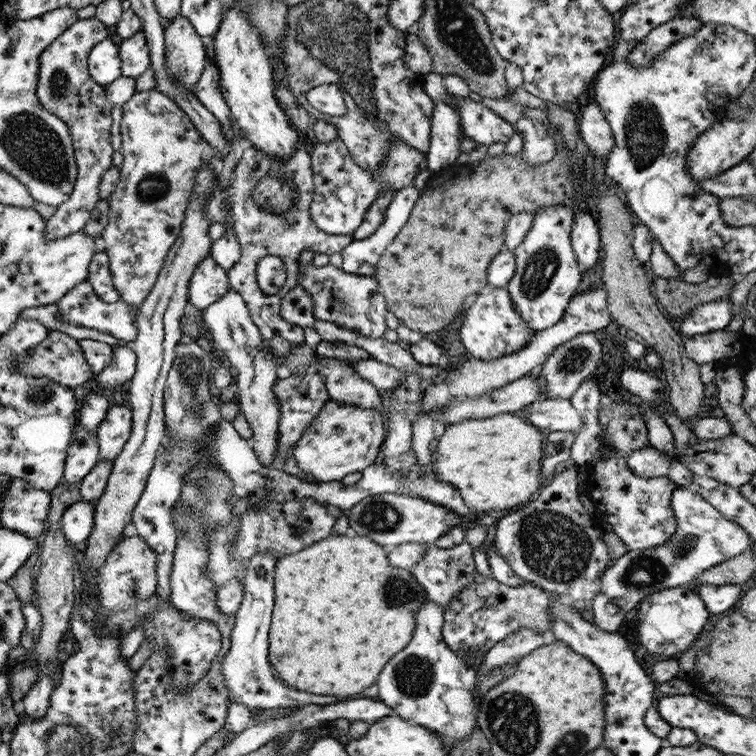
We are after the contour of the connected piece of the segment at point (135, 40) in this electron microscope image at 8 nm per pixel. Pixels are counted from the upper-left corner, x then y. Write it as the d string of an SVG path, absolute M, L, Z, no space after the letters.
M142 30L123 40L119 45L119 53L123 76L137 79L151 67L150 49Z

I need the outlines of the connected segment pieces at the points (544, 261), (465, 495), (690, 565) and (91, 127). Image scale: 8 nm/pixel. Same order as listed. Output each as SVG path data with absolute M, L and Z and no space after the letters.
M568 203L534 211L532 229L528 231L524 241L513 250L516 271L506 288L517 312L528 323L528 329L534 329L535 333L542 332L562 320L582 282L583 272L571 245L576 208Z
M500 414L488 419L462 420L456 424L448 424L438 440L435 451L436 462L433 464L436 479L440 483L450 483L462 495L462 499L474 510L505 510L518 504L529 504L530 498L542 486L542 460L544 460L544 442L542 434L535 426L517 414Z
M678 486L670 497L670 504L678 520L676 533L660 546L629 550L603 572L600 590L590 601L596 628L604 632L623 629L626 613L648 595L686 582L694 583L706 570L742 554L752 544L750 534L744 532L742 526L726 520L699 492Z
M95 16L78 19L71 24L44 52L40 54L40 71L36 95L40 106L60 117L68 125L77 164L77 179L70 198L59 204L56 212L46 222L44 237L58 239L84 230L84 226L100 199L100 179L112 165L115 151L110 140L112 102L106 96L104 85L98 84L89 74L87 64L91 48L108 39L107 25Z

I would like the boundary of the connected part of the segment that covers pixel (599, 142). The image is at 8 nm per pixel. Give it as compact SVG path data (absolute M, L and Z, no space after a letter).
M590 103L581 109L580 134L583 142L595 157L606 157L614 148L614 134L612 134L608 119L597 103Z

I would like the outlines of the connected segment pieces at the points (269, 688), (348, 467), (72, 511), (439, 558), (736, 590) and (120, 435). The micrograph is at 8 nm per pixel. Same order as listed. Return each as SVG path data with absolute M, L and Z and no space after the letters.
M258 552L250 557L246 564L244 575L244 596L242 604L235 614L234 628L230 634L230 650L222 659L222 675L224 683L228 687L228 702L230 704L242 703L253 709L286 708L286 706L303 707L311 704L331 704L346 700L324 694L308 694L299 691L275 676L268 654L268 628L270 628L270 616L274 608L274 568L278 558L274 558L271 552Z
M330 398L311 422L296 442L293 454L302 472L323 483L340 481L347 474L362 472L374 464L386 440L383 412L376 408L357 408Z
M80 500L70 505L62 515L62 532L72 549L84 542L94 529L95 502Z
M466 542L458 544L455 548L442 549L436 544L427 545L429 550L422 560L416 562L411 567L410 572L418 583L424 587L427 598L436 602L438 606L442 606L445 611L450 602L468 586L472 586L474 582L474 572L477 566L474 564L474 550L472 546Z
M700 583L695 587L695 591L702 597L710 614L720 614L739 602L745 588L734 583L723 585Z
M121 405L109 408L106 419L102 420L96 436L99 444L99 460L114 462L131 434L131 410Z

